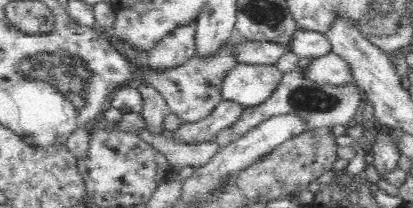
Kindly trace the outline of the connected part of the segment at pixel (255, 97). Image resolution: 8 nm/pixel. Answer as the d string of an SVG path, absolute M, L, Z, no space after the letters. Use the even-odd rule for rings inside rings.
M235 64L224 72L220 80L221 100L236 102L243 107L261 105L271 96L282 74L275 65Z

